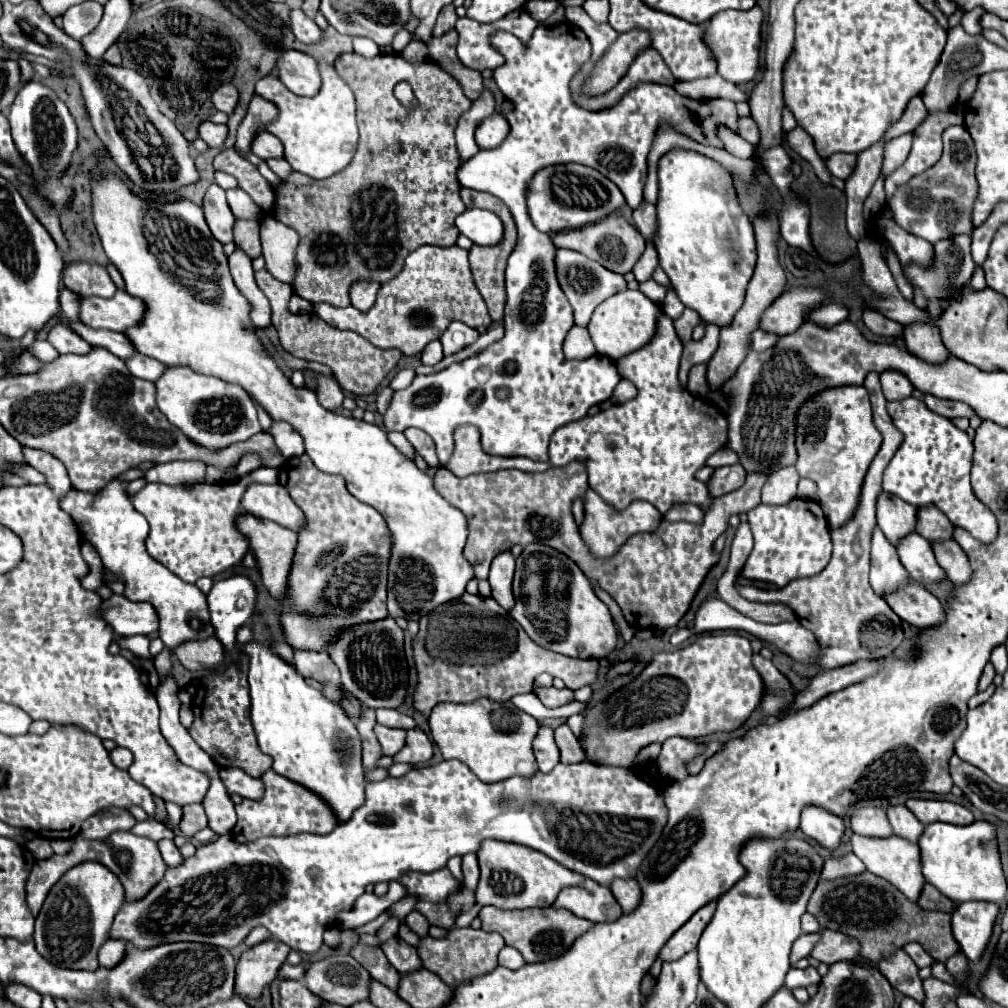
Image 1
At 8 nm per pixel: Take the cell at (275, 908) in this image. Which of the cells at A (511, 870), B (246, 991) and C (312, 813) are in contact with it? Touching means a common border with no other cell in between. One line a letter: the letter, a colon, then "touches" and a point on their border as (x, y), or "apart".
A: touches (532, 849)
B: touches (281, 941)
C: touches (283, 836)

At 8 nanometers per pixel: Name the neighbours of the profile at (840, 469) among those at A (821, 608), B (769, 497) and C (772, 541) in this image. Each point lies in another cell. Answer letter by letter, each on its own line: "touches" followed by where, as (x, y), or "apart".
A: touches (871, 460)
B: touches (797, 471)
C: touches (823, 514)

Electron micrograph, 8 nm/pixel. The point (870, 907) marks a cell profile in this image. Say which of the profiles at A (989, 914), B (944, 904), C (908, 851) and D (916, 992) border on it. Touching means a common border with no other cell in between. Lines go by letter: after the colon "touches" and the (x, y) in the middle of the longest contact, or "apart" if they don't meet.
A: touches (953, 934)
B: touches (932, 910)
C: touches (893, 885)
D: touches (890, 955)

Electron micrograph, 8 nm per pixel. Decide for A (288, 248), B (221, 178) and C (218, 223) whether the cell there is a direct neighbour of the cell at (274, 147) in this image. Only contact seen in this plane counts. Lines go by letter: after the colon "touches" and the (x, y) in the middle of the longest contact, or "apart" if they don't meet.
A: apart
B: apart
C: apart

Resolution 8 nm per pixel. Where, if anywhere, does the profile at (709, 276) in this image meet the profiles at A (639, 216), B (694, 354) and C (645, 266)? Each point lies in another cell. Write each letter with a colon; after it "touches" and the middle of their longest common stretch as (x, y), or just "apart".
A: touches (654, 222)
B: touches (713, 323)
C: touches (657, 252)

